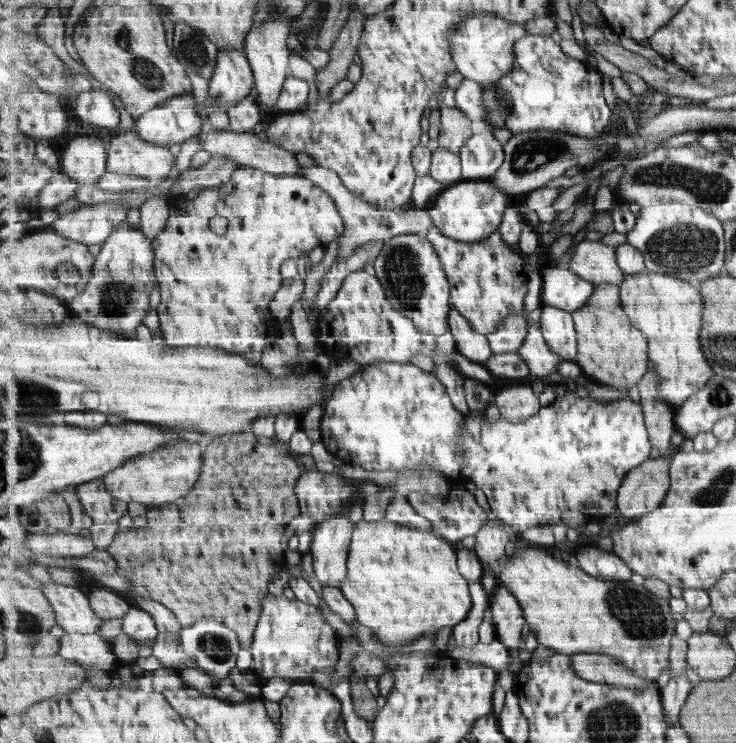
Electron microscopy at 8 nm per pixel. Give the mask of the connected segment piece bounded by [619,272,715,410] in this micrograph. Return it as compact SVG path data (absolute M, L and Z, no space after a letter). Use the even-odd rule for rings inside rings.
M657 272L627 275L619 286L626 314L648 338L650 360L653 360L659 378L659 394L674 410L702 390L715 374L701 350L706 306L699 287L687 279Z

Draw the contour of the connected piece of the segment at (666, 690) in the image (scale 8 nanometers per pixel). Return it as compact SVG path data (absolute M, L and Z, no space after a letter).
M679 674L669 679L666 686L661 689L663 710L669 727L682 722L681 712L693 688L686 674Z

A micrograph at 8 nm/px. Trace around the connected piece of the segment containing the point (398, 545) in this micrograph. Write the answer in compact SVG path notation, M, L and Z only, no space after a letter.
M385 519L376 522L361 520L353 531L348 558L348 578L340 589L357 608L359 623L373 628L375 636L387 646L399 647L406 642L463 622L474 607L470 582L458 565L458 546L437 536L435 531L419 531Z

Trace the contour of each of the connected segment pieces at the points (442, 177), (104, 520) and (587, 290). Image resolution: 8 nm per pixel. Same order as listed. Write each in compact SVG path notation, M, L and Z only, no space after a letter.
M439 146L432 154L430 175L446 188L464 181L461 155Z
M103 478L80 484L77 494L85 513L94 524L118 525L119 518L129 512L128 502L119 500L111 491L107 491Z
M543 265L539 276L543 279L543 305L575 312L587 306L595 285L571 269Z

